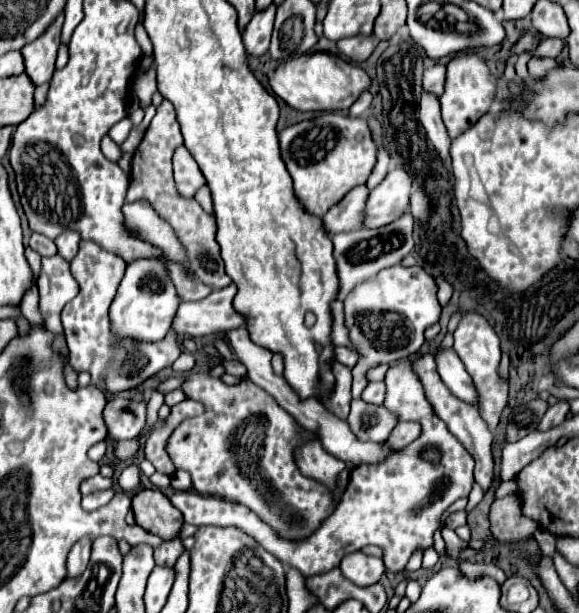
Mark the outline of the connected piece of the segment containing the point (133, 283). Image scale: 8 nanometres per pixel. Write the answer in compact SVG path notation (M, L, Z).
M156 257L134 259L126 267L126 275L118 287L118 295L110 307L112 329L120 337L132 337L142 341L158 341L162 339L174 321L174 313L182 303L176 285L170 279L166 263Z

